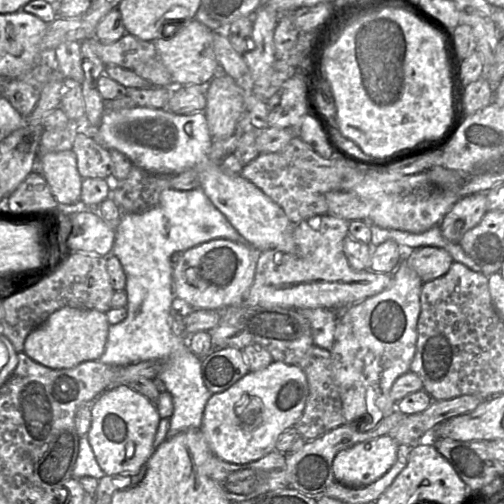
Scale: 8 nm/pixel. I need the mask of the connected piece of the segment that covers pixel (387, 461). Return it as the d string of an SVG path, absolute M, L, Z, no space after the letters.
M383 435L338 452L333 461L335 480L353 486L375 482L396 462L398 446L391 436Z

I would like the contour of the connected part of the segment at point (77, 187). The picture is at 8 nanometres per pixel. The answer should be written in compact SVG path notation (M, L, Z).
M72 150L39 155L36 170L46 179L59 206L71 206L81 201L83 178Z

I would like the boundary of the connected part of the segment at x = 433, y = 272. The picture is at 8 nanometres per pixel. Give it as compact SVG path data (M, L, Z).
M424 246L409 252L403 251L403 259L423 282L445 275L454 262L448 251L434 246Z

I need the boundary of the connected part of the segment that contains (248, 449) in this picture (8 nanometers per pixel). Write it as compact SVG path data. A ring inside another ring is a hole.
M273 361L265 369L250 371L227 390L213 394L202 418L201 431L211 452L231 464L248 464L275 450L280 435L302 417L309 394L303 370Z

